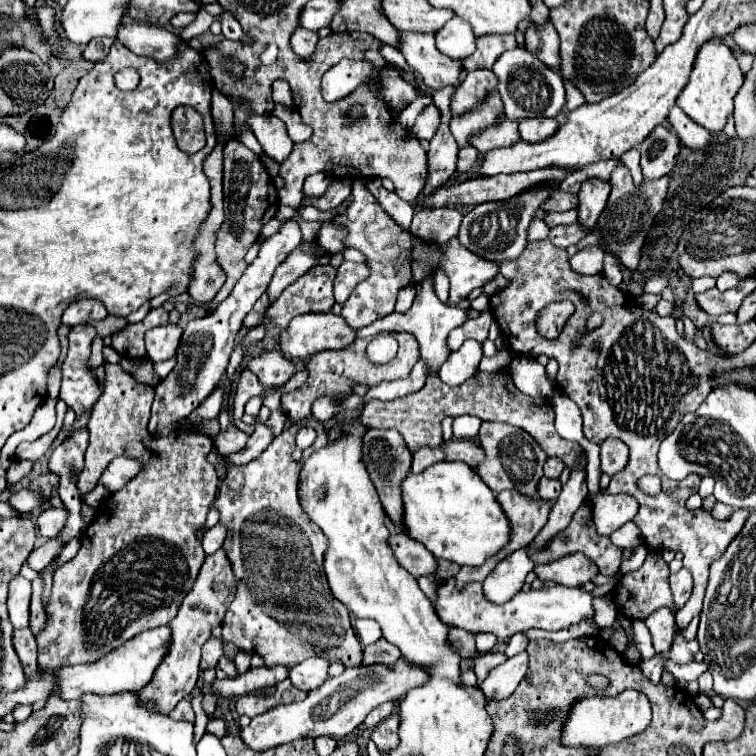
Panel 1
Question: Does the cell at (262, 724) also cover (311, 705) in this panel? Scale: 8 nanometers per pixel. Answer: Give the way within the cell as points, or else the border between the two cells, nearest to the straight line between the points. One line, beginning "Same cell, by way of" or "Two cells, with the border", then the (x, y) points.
Same cell, by way of (286, 716)

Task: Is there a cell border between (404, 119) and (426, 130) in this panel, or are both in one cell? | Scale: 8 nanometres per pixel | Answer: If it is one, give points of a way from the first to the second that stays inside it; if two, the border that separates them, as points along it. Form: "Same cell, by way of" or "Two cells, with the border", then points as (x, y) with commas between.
Two cells, with the border (412, 130), (415, 121), (417, 120), (417, 117), (421, 114), (421, 111), (423, 111), (423, 109), (429, 103), (432, 102)

